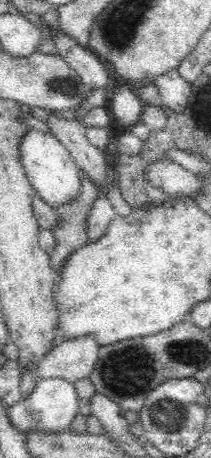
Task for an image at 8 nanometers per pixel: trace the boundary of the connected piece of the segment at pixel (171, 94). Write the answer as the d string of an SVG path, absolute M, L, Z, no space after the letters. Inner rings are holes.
M177 69L168 71L165 75L160 75L160 77L156 77L153 83L160 90L160 96L162 96L164 105L168 106L174 112L184 112L191 95L192 84L182 79Z

